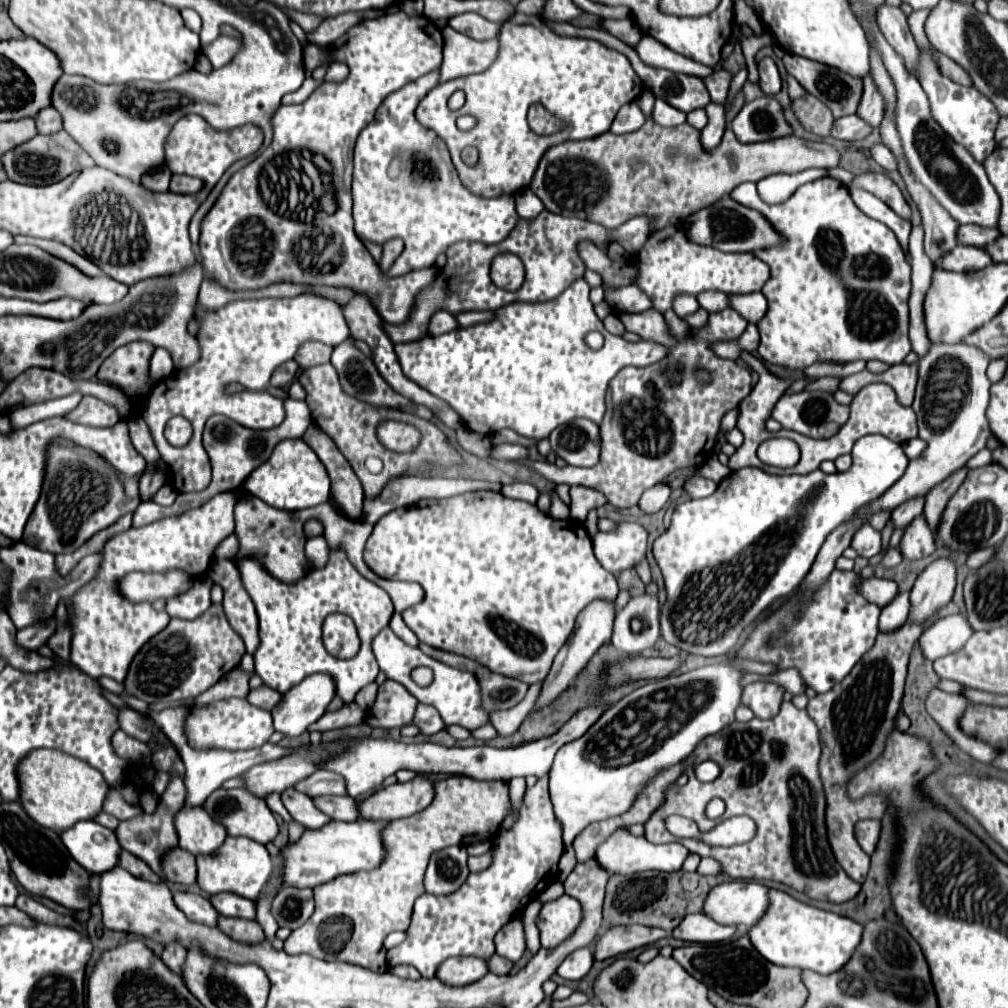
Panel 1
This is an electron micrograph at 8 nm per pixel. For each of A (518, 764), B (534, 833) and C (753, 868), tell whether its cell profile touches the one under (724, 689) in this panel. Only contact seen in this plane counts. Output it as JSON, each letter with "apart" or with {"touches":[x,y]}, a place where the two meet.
{"A":{"touches":[577,738]},"B":{"touches":[553,810]},"C":{"touches":[614,815]}}

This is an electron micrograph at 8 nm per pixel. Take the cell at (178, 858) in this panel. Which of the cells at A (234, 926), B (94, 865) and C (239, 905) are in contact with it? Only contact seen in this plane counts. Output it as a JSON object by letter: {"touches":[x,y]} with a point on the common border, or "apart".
{"A":"apart","B":"apart","C":"apart"}

